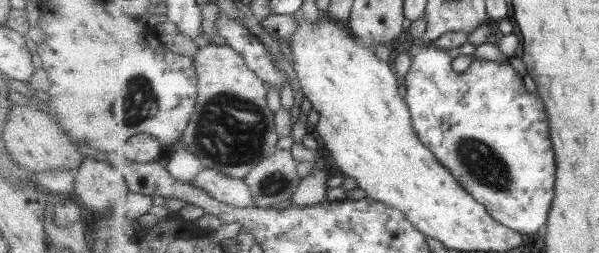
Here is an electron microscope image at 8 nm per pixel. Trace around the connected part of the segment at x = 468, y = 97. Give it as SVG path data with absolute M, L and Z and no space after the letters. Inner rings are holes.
M466 43L463 47L457 49L446 50L439 48L435 44L413 45L407 53L411 55L412 67L406 77L407 95L406 100L409 102L411 108L411 115L413 115L415 129L421 140L425 145L431 149L435 149L435 155L443 161L445 165L451 165L451 170L457 180L463 184L465 189L473 194L477 200L483 202L487 206L489 212L495 216L495 219L502 222L503 225L511 226L511 229L517 230L519 233L527 233L535 235L543 229L543 225L548 225L550 220L551 211L553 209L554 201L556 199L556 185L557 183L557 151L555 151L555 143L551 137L551 123L549 123L549 113L547 113L547 104L545 100L539 99L537 95L533 95L527 85L525 85L525 93L523 93L524 78L517 73L517 69L511 65L509 61L498 62L491 60L483 60L479 55L476 55L477 47L471 43ZM459 55L473 55L475 59L470 65L469 69L460 74L455 71L453 63Z

